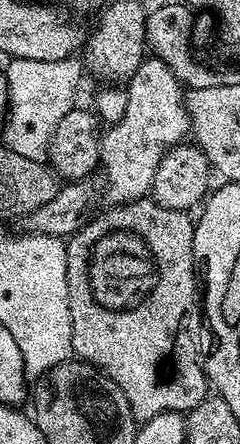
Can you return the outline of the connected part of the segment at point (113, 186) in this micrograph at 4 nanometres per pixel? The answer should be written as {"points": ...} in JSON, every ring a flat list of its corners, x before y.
{"points":[[156,56,144,58,142,64,127,81,127,107,122,119,112,124,101,136,100,166,105,167,105,195,110,204,133,203,150,194,155,181,155,171,159,168,165,152,182,142,181,135,188,136,191,128,189,114,185,108,186,92,181,82,171,73,168,65]]}

